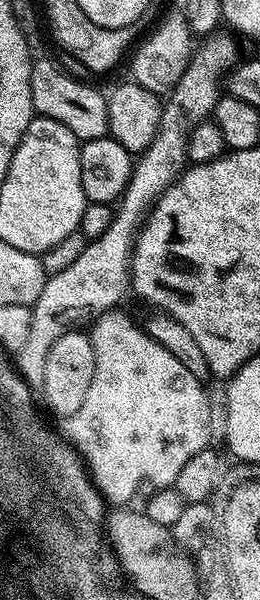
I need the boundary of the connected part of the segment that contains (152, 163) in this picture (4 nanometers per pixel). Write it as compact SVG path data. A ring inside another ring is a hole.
M223 33L215 34L213 37L207 38L202 48L195 50L190 57L190 65L185 73L180 77L180 81L165 96L162 104L162 116L160 117L160 129L156 133L156 137L152 141L152 145L148 145L146 151L141 152L137 156L134 164L134 171L130 174L130 180L126 186L126 192L123 193L120 202L117 204L114 220L109 229L106 230L99 239L89 240L84 249L84 253L80 253L80 258L74 262L68 269L49 276L44 285L44 293L40 293L40 297L32 305L32 333L28 335L28 341L22 346L22 350L17 352L16 366L20 375L26 379L30 389L34 393L41 393L44 389L44 365L46 364L46 354L52 349L52 345L56 345L56 341L61 335L71 330L72 325L78 325L81 319L87 321L93 320L102 314L103 311L113 311L119 306L118 303L125 297L126 291L132 287L132 256L135 253L136 240L139 238L139 232L142 231L144 224L147 222L148 216L155 209L155 204L170 187L178 180L178 176L186 170L188 160L188 145L190 135L197 129L200 124L207 122L213 116L214 106L217 105L220 92L220 78L224 72L233 68L239 62L238 47Z

